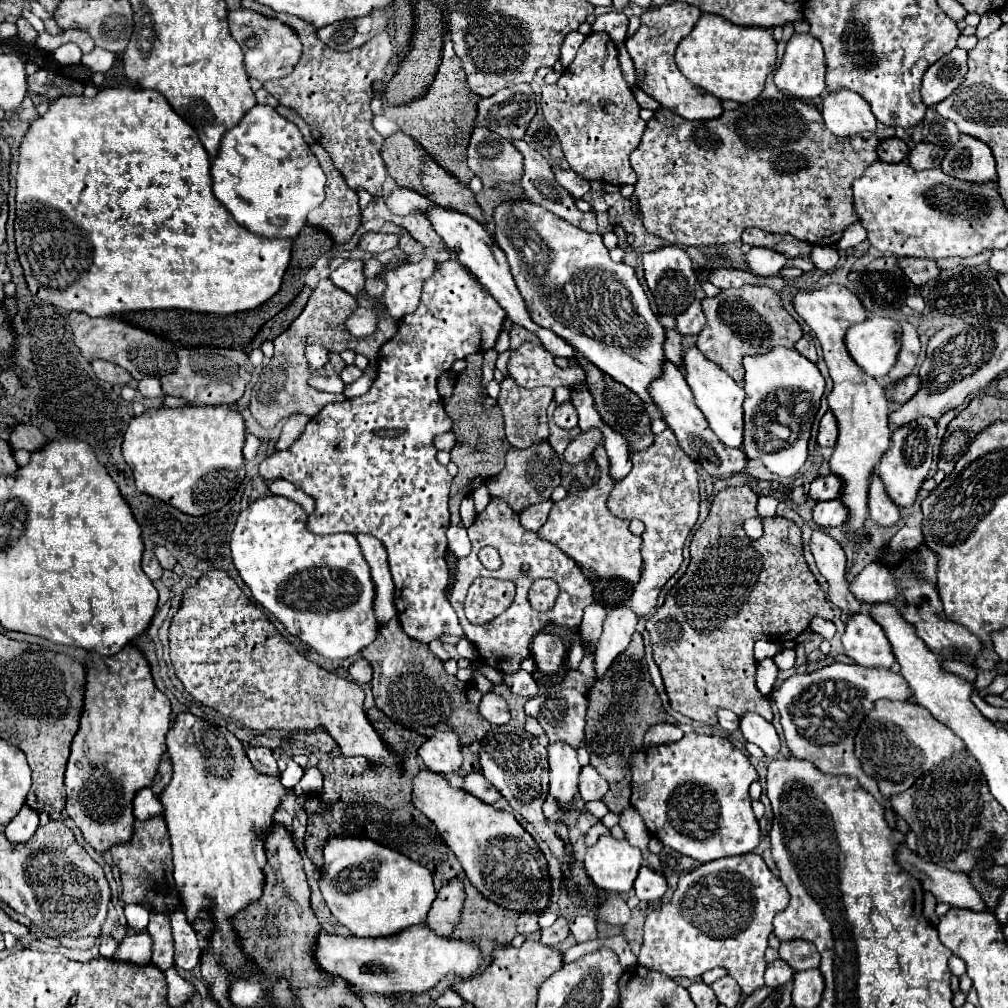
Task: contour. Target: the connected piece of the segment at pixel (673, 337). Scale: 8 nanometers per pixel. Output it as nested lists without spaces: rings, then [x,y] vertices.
[[[675,330],[665,332],[665,356],[669,362],[673,362],[679,370],[683,370],[683,348],[681,348],[681,336],[675,334]]]

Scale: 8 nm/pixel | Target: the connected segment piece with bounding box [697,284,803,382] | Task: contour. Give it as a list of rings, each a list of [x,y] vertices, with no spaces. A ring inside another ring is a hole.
[[[751,286],[721,290],[713,298],[701,300],[703,314],[707,318],[703,330],[697,336],[697,348],[717,366],[721,366],[735,382],[743,380],[743,356],[765,354],[773,346],[793,348],[803,336],[799,322],[789,316],[781,304],[779,294],[769,286]]]

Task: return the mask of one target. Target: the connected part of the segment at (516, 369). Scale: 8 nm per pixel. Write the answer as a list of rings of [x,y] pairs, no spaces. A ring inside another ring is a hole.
[[[525,342],[521,348],[513,350],[509,358],[509,376],[515,378],[519,386],[535,388],[535,386],[585,386],[585,372],[581,366],[571,362],[571,366],[559,368],[555,358],[547,354],[539,344]]]

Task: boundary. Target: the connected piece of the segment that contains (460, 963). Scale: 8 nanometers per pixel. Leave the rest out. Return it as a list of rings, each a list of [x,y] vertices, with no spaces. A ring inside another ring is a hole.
[[[427,924],[411,926],[389,938],[357,938],[319,934],[315,960],[323,972],[345,978],[353,990],[369,994],[423,994],[447,974],[469,978],[479,972],[483,962],[481,948],[473,942],[445,938],[435,934]]]

